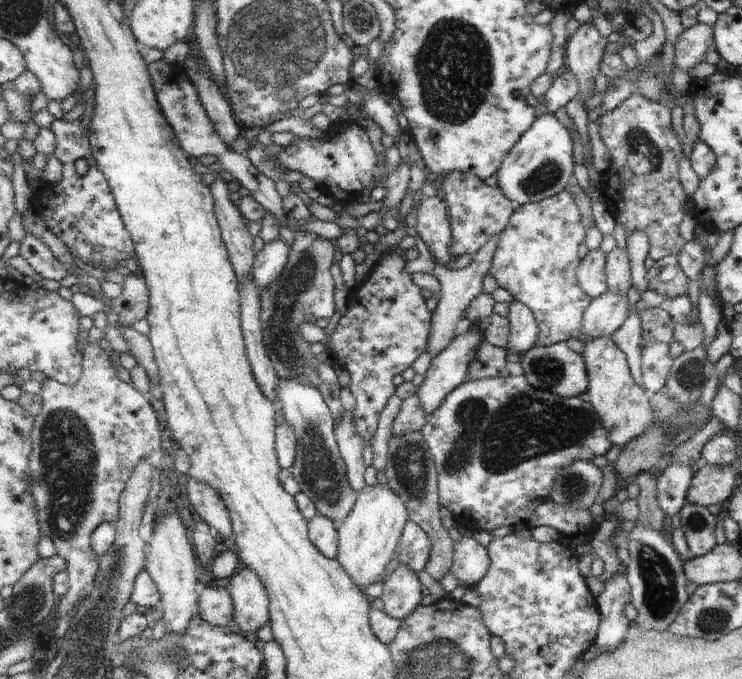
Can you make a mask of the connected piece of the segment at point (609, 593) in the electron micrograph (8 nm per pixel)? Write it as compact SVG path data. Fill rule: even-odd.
M615 572L603 583L599 592L598 607L599 612L602 612L602 622L599 623L596 636L598 652L607 653L607 650L617 648L631 624L623 614L623 608L630 602L629 585L625 575L626 572Z

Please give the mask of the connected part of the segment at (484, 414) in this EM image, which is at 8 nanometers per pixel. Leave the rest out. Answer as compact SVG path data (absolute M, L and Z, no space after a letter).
M524 374L467 380L451 392L443 406L428 419L421 431L438 470L441 506L461 520L476 522L477 528L486 532L501 526L528 527L535 510L548 501L558 470L577 460L591 461L595 456L605 456L611 448L610 433L591 402L539 390L531 386Z

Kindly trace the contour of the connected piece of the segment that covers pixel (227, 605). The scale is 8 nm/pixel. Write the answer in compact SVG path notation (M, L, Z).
M208 585L200 595L200 616L216 627L226 627L235 618L235 602L224 587Z

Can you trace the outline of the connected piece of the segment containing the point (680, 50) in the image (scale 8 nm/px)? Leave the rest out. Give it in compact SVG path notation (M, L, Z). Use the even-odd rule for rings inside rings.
M697 22L679 34L674 44L673 64L679 72L689 72L693 66L705 59L707 40L711 39L713 28Z

